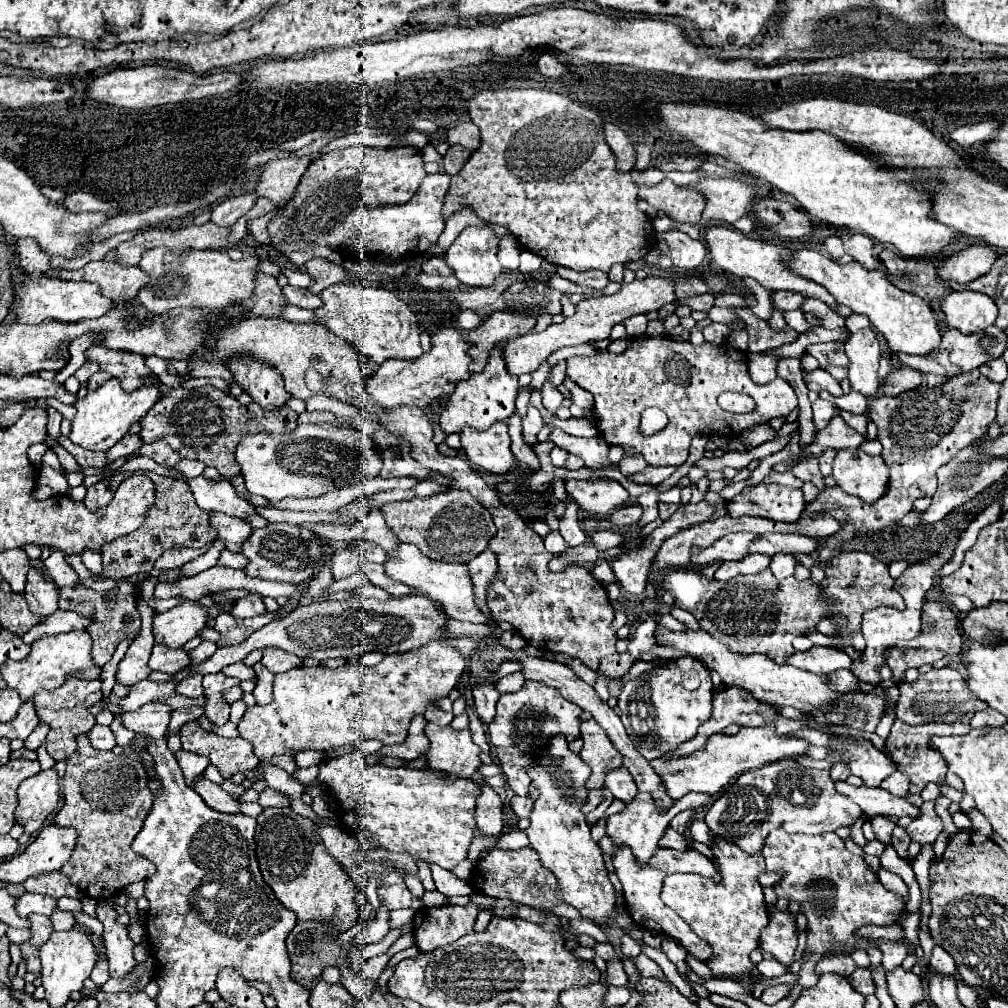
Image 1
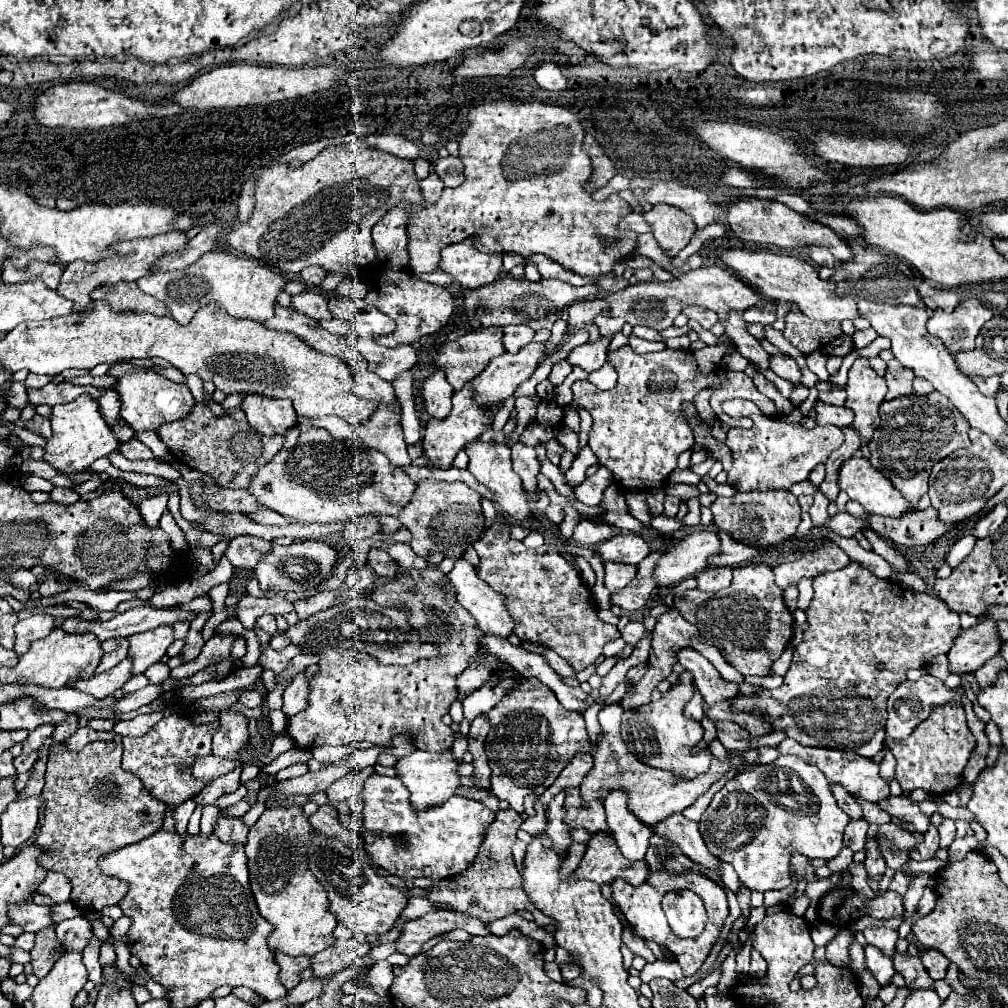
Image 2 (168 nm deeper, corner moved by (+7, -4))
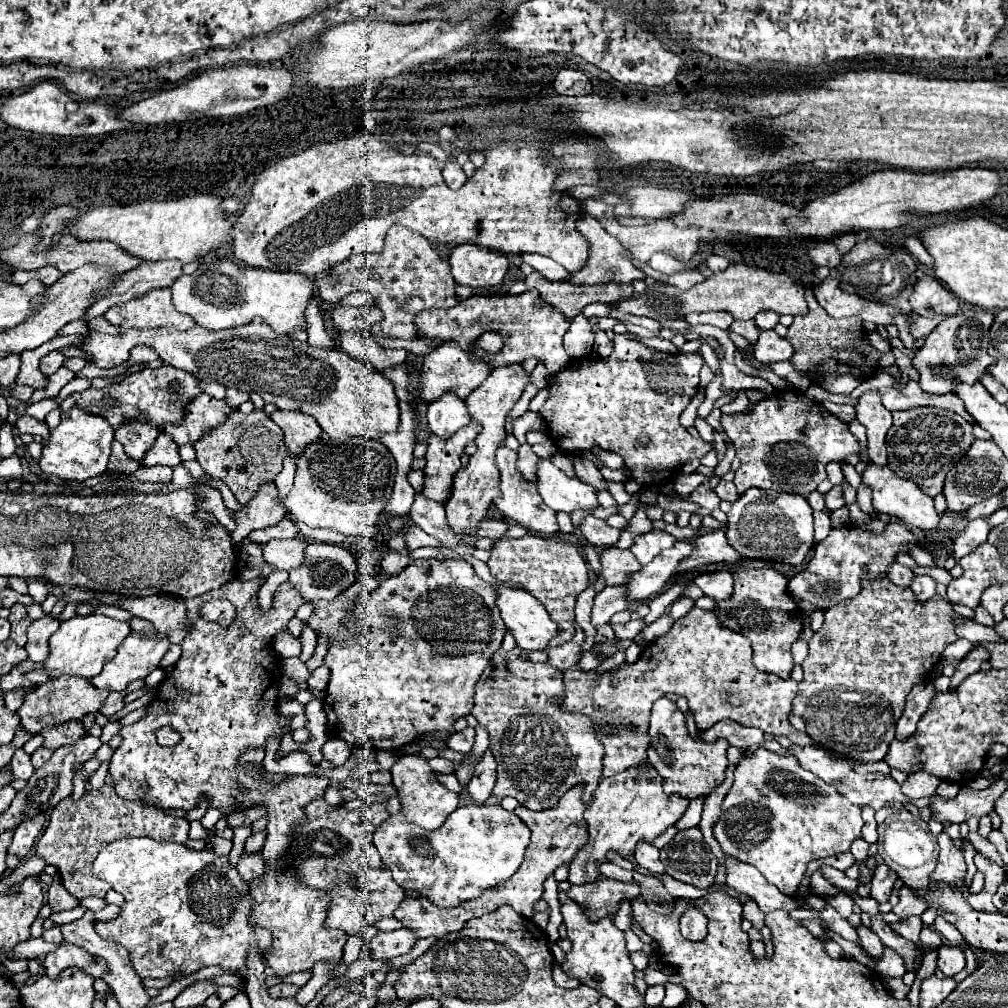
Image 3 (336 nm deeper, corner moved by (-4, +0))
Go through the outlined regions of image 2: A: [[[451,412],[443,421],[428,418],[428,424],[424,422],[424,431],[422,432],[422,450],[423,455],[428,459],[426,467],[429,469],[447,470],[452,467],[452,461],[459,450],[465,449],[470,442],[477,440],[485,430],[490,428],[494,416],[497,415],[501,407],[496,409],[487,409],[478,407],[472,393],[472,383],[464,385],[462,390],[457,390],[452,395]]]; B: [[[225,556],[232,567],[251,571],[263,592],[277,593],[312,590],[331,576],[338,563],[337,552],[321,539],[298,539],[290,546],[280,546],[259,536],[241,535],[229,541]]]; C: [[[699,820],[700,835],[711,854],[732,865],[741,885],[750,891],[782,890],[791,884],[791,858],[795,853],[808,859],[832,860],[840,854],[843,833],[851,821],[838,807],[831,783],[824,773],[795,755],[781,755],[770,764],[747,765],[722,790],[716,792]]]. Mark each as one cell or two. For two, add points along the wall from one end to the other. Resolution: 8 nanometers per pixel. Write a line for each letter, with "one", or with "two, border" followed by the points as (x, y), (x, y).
A: one
B: two, border (273, 544), (271, 551), (259, 560), (252, 571)
C: one

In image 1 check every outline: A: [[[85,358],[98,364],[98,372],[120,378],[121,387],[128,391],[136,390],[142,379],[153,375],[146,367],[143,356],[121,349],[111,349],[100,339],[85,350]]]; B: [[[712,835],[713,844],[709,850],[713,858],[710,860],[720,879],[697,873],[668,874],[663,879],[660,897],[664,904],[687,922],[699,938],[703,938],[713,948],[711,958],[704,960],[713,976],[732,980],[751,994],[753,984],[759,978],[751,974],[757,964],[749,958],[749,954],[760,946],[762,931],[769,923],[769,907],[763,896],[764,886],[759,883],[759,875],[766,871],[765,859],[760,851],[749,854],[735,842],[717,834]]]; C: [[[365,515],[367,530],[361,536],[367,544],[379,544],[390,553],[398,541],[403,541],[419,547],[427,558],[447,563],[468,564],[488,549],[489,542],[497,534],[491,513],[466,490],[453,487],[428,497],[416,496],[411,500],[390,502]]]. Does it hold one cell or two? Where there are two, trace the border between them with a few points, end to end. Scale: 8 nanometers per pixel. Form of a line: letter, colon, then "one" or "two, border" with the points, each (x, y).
A: one
B: one
C: two, border (380, 510), (384, 522), (398, 540)

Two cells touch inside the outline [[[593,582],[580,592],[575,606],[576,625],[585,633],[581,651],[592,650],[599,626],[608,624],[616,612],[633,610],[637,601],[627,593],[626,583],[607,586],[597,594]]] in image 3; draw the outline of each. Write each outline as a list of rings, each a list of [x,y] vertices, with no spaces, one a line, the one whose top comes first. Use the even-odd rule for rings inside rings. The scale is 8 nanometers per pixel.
[[[591,581],[587,588],[580,592],[575,606],[576,625],[585,633],[585,640],[581,644],[581,651],[583,653],[592,650],[593,640],[597,636],[597,629],[593,627],[591,622],[592,607],[597,594],[593,588],[593,582]]]
[[[623,583],[607,586],[596,594],[591,612],[591,622],[595,629],[608,624],[616,612],[633,610],[636,607],[637,601],[631,599],[627,590],[628,586]]]

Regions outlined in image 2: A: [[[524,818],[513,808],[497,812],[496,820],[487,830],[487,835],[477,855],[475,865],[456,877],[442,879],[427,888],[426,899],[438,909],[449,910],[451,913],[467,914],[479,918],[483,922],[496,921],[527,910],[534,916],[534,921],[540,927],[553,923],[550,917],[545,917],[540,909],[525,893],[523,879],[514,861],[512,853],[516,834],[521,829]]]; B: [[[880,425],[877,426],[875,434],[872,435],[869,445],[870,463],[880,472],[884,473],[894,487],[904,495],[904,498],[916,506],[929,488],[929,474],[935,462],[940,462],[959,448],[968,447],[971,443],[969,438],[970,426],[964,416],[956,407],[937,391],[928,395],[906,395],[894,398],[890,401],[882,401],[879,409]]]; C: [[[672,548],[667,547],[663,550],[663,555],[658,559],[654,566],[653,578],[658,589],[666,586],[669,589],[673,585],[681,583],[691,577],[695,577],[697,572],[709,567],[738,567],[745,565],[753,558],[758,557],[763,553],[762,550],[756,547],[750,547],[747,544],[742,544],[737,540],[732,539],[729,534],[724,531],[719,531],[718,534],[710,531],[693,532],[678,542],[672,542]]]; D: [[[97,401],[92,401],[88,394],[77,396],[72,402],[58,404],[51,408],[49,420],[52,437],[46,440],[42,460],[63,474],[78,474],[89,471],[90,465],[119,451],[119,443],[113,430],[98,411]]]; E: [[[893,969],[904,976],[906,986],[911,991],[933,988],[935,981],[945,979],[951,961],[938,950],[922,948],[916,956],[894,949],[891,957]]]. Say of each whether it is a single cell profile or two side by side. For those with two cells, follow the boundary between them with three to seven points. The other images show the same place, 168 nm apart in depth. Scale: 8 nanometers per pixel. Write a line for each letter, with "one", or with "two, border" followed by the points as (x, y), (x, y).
A: one
B: one
C: two, border (717, 534), (719, 550), (707, 561), (709, 566)
D: one
E: two, border (919, 955), (921, 964), (934, 981)

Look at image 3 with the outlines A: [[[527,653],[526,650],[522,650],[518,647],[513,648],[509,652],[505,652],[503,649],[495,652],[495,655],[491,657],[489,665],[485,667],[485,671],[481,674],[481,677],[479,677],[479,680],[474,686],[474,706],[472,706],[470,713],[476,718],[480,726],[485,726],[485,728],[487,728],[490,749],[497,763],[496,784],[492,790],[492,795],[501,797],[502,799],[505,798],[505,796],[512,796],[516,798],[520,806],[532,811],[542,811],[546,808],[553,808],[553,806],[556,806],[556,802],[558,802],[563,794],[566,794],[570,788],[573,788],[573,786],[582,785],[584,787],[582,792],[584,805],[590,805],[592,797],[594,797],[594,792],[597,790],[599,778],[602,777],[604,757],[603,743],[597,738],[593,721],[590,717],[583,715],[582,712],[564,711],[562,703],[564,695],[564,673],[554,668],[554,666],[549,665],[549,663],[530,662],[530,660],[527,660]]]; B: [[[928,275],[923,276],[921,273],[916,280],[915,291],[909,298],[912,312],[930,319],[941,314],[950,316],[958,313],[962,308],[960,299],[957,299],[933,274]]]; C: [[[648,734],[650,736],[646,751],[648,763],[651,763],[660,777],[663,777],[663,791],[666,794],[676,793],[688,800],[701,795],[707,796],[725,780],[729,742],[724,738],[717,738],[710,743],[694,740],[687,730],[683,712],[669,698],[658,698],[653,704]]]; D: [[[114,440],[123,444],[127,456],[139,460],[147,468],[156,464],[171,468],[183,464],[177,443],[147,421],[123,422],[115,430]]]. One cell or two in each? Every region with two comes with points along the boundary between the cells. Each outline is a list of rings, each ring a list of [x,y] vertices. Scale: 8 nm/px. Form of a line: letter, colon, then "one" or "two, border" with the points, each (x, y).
A: one
B: one
C: one
D: two, border (160, 433), (149, 446), (145, 455), (139, 460)

